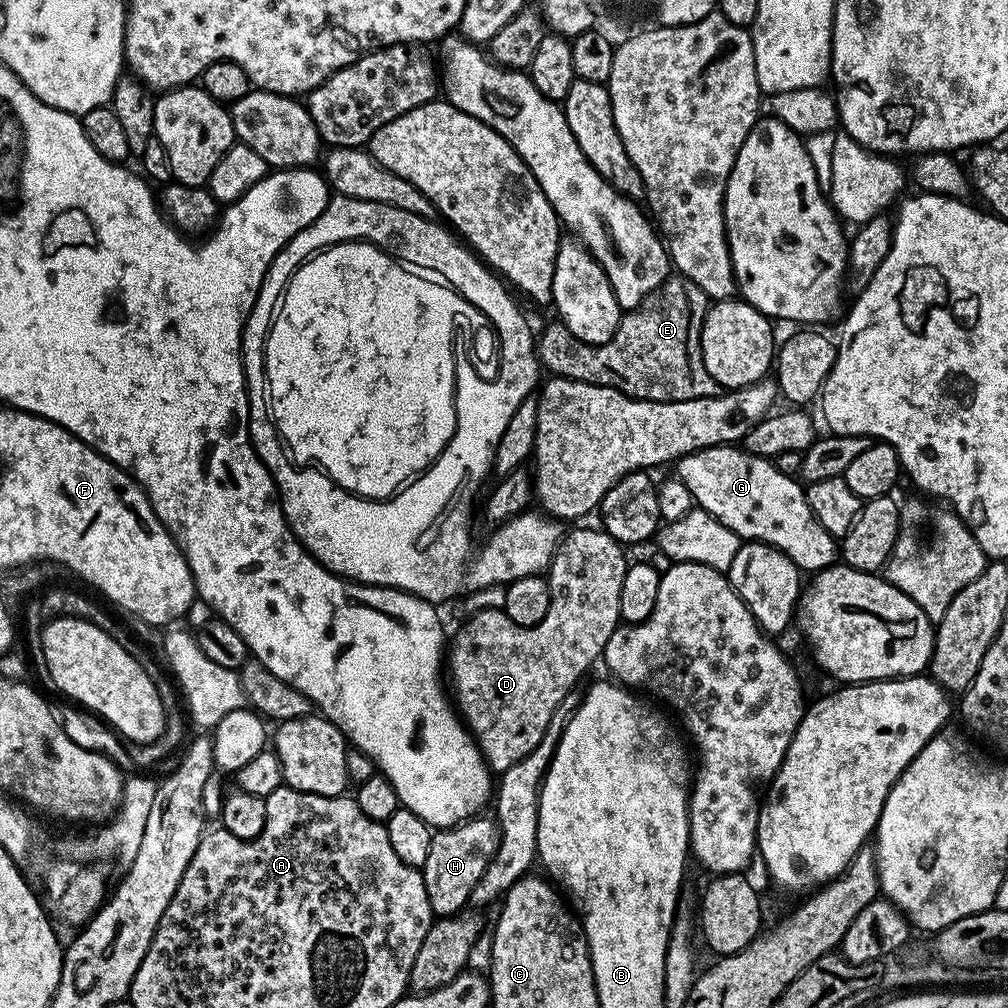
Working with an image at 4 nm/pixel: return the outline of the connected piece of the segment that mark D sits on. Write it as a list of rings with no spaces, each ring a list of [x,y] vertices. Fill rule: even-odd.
[[[603,527],[576,528],[573,532],[565,531],[556,546],[556,553],[546,572],[550,590],[550,610],[538,626],[518,626],[512,624],[508,615],[498,608],[487,608],[475,612],[459,625],[456,637],[451,637],[450,647],[446,652],[446,676],[450,681],[450,692],[454,697],[455,707],[467,729],[476,737],[480,753],[488,761],[493,773],[499,774],[510,770],[514,762],[526,758],[554,718],[554,710],[573,691],[580,680],[580,675],[599,661],[604,655],[606,642],[610,634],[621,623],[618,610],[618,597],[622,595],[622,578],[626,578],[629,557],[624,557],[625,549]]]

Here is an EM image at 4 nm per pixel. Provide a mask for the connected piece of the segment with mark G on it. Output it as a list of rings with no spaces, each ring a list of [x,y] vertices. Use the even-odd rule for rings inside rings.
[[[721,446],[704,448],[700,452],[683,456],[682,459],[675,461],[675,468],[675,479],[682,481],[686,490],[690,490],[693,501],[715,520],[722,522],[722,526],[734,530],[734,534],[740,537],[741,541],[759,540],[762,544],[769,544],[782,550],[782,554],[786,554],[786,558],[796,563],[804,574],[815,574],[837,563],[837,537],[822,530],[822,526],[814,518],[808,505],[805,485],[796,476],[782,474],[782,470],[778,470],[769,457],[755,456],[740,446]]]

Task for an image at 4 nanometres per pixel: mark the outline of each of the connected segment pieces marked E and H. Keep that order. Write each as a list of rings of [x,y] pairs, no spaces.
[[[679,274],[669,275],[664,281],[659,292],[655,293],[639,308],[625,311],[620,318],[618,330],[604,344],[587,344],[578,338],[574,338],[574,334],[570,334],[570,330],[564,324],[553,322],[548,324],[544,329],[539,329],[538,339],[536,340],[536,354],[545,369],[552,371],[551,375],[556,378],[563,377],[565,380],[581,380],[587,384],[601,384],[602,386],[610,386],[616,388],[620,392],[625,392],[627,396],[633,396],[639,400],[689,400],[690,398],[706,398],[707,396],[717,395],[718,385],[714,378],[710,378],[710,374],[706,370],[706,366],[702,362],[702,342],[700,335],[702,334],[702,326],[704,325],[704,315],[708,312],[710,301],[708,296],[698,286],[694,286],[694,282],[690,282],[685,276]]]
[[[484,818],[465,820],[453,828],[433,831],[430,854],[426,854],[422,871],[426,882],[426,898],[430,898],[430,906],[437,917],[457,915],[471,901],[474,886],[478,886],[478,878],[482,878],[482,870],[486,870],[490,858],[496,852],[500,833],[491,819],[480,819]]]

